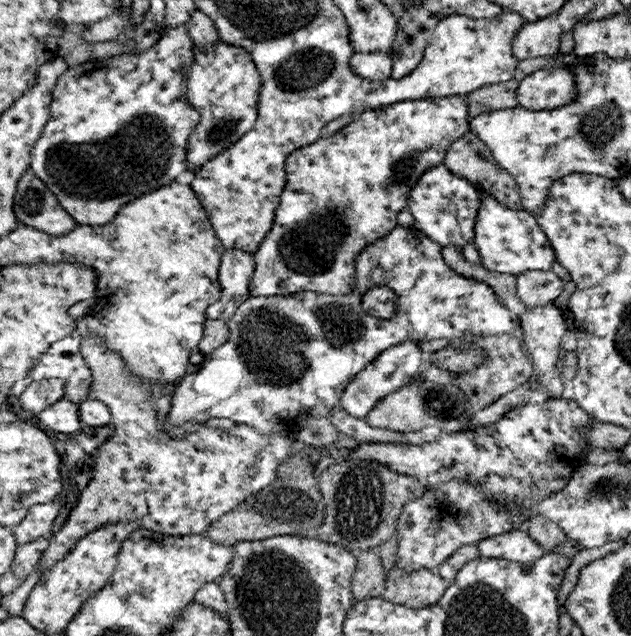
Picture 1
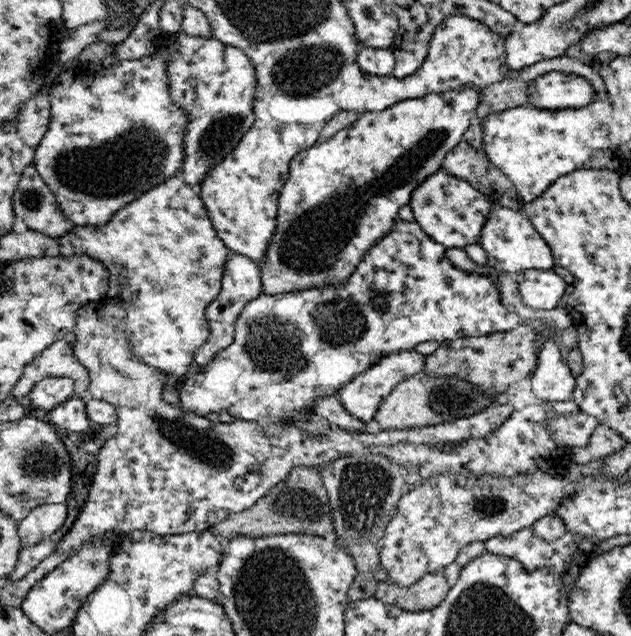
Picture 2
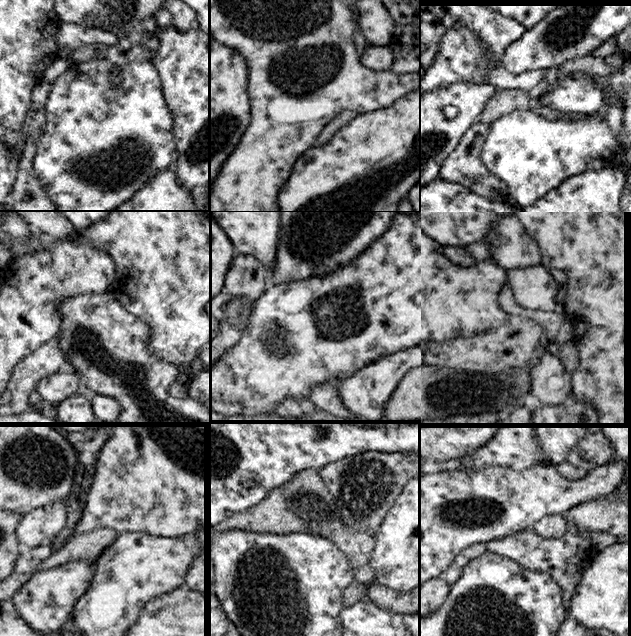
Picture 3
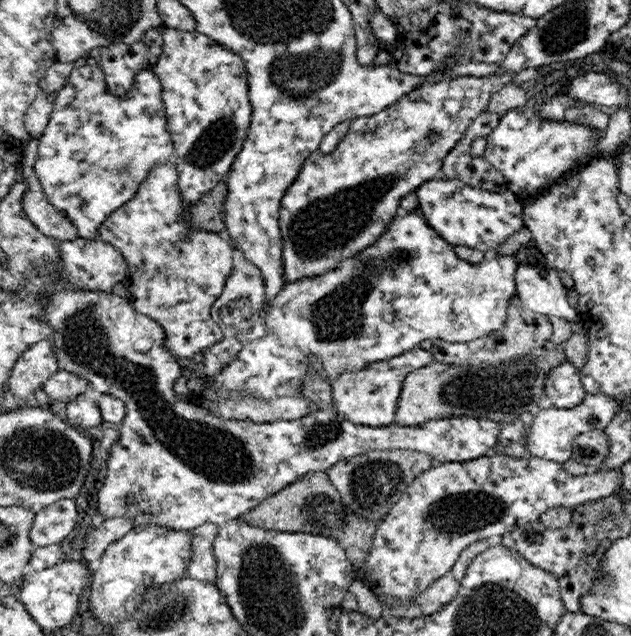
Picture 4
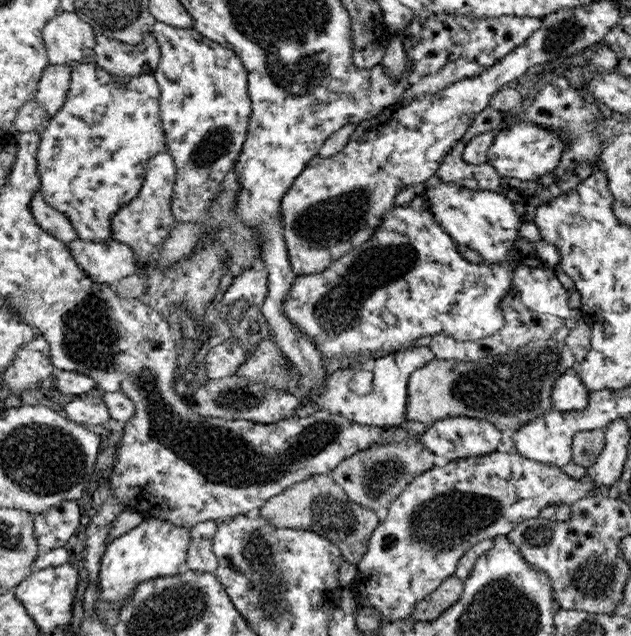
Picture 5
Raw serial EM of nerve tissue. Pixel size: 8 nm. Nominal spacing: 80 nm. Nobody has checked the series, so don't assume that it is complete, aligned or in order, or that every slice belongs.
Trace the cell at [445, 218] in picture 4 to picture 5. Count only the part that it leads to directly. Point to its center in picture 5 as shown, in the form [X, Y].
[489, 222]

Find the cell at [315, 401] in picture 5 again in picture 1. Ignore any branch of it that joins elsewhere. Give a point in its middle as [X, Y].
[395, 368]

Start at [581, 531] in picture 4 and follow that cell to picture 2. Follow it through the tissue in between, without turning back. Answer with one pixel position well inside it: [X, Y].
[569, 555]

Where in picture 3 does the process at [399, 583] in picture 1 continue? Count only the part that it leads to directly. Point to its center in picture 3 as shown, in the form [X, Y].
[430, 597]

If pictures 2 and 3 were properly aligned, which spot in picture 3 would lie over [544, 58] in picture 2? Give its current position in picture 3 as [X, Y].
[543, 63]

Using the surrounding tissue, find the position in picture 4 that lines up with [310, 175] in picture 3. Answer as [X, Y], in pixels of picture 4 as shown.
[312, 177]

